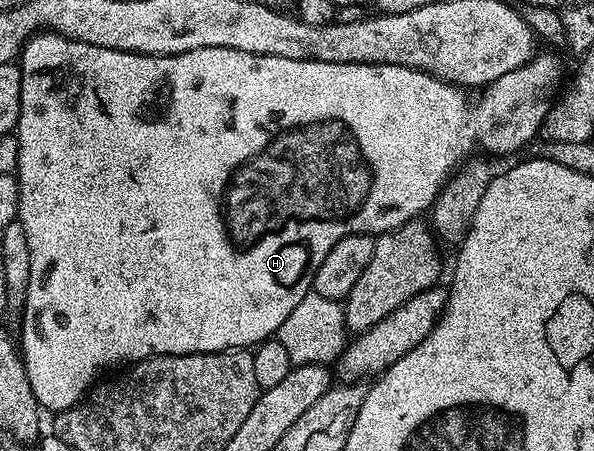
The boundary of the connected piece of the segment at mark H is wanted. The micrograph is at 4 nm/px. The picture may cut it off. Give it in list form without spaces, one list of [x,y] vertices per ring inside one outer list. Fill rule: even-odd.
[[[39,31],[39,32],[38,32],[38,34],[37,34],[37,35],[34,35],[34,36],[33,36],[33,37],[31,37],[31,39],[30,39],[30,40],[29,40],[29,41],[27,41],[27,42],[26,42],[26,43],[25,43],[25,44],[24,44],[24,45],[23,45],[23,46],[22,46],[22,54],[21,54],[21,56],[20,56],[20,66],[21,66],[21,68],[22,68],[22,84],[21,84],[21,85],[20,85],[20,117],[19,117],[19,118],[18,118],[18,126],[17,126],[17,128],[16,128],[16,134],[17,134],[17,137],[18,137],[18,169],[17,169],[17,172],[16,172],[16,178],[17,178],[17,181],[18,181],[18,218],[17,218],[17,222],[20,222],[20,223],[22,223],[22,224],[23,224],[23,225],[24,225],[24,234],[26,234],[26,236],[27,236],[27,237],[28,237],[28,253],[32,253],[32,273],[31,273],[31,274],[30,274],[30,276],[29,276],[29,277],[28,277],[28,289],[27,289],[27,290],[26,290],[26,306],[25,306],[25,307],[23,307],[23,308],[21,308],[21,311],[20,311],[20,315],[22,315],[22,339],[21,339],[21,335],[20,335],[20,350],[21,350],[21,353],[22,353],[22,360],[23,360],[23,361],[24,361],[24,365],[25,365],[25,366],[26,366],[26,372],[27,372],[27,373],[28,373],[28,381],[32,381],[32,393],[33,393],[33,394],[34,394],[34,396],[35,396],[35,397],[36,397],[36,401],[37,401],[37,402],[38,402],[38,405],[39,405],[39,408],[42,408],[42,409],[45,409],[45,410],[46,410],[46,407],[47,407],[47,409],[48,409],[48,410],[50,410],[50,413],[57,413],[57,412],[59,412],[59,411],[67,411],[67,410],[68,410],[68,409],[69,409],[69,408],[70,408],[70,407],[75,407],[75,405],[76,405],[76,404],[78,404],[78,403],[79,403],[79,402],[80,402],[80,401],[81,401],[81,400],[82,400],[82,398],[84,398],[84,396],[85,396],[85,394],[86,394],[86,392],[87,392],[87,391],[89,391],[89,390],[90,390],[90,388],[91,388],[91,387],[93,387],[93,386],[95,386],[95,383],[96,383],[96,380],[97,380],[97,379],[98,379],[98,378],[99,378],[99,376],[98,376],[98,377],[97,377],[97,375],[98,375],[98,374],[100,374],[100,373],[101,373],[101,371],[102,371],[102,370],[104,370],[104,369],[105,369],[105,367],[118,367],[118,368],[114,368],[114,369],[122,369],[122,368],[125,368],[125,367],[126,367],[126,366],[127,366],[127,365],[129,365],[129,364],[132,364],[132,363],[138,363],[138,362],[139,362],[139,361],[140,361],[140,360],[142,360],[142,359],[150,359],[150,358],[151,358],[151,357],[152,357],[152,356],[154,356],[154,355],[195,355],[195,354],[196,354],[196,353],[208,353],[208,352],[209,352],[209,351],[229,351],[229,350],[231,350],[231,349],[250,349],[250,348],[253,348],[253,347],[254,347],[254,346],[255,346],[255,345],[257,345],[257,344],[259,344],[259,343],[262,343],[262,342],[264,342],[264,340],[265,340],[265,339],[269,339],[269,338],[271,338],[271,337],[274,337],[274,336],[277,336],[277,334],[278,334],[278,330],[279,330],[279,329],[280,329],[280,325],[284,325],[284,317],[288,317],[288,313],[292,313],[292,309],[296,309],[296,305],[300,305],[300,301],[304,301],[304,297],[305,297],[305,296],[306,296],[306,295],[308,295],[308,294],[311,294],[311,291],[312,291],[312,288],[313,288],[313,286],[314,286],[314,278],[315,278],[315,277],[316,277],[316,273],[317,273],[317,272],[318,272],[318,270],[319,270],[319,269],[320,269],[320,265],[321,265],[321,264],[322,264],[322,262],[323,262],[323,261],[324,261],[324,257],[328,257],[328,253],[329,253],[329,252],[330,252],[330,250],[331,250],[331,249],[332,249],[332,245],[336,245],[336,241],[340,241],[340,240],[341,240],[341,239],[343,239],[343,238],[344,238],[344,237],[348,237],[348,236],[349,236],[349,235],[373,235],[373,236],[375,236],[375,237],[377,237],[377,236],[379,236],[379,235],[382,235],[382,234],[384,234],[384,233],[385,233],[385,231],[395,231],[395,230],[396,230],[396,228],[397,228],[397,227],[399,227],[399,226],[400,226],[400,225],[404,225],[404,224],[405,224],[405,223],[409,223],[409,222],[410,222],[410,220],[411,220],[411,219],[416,219],[416,218],[419,218],[419,216],[421,216],[421,215],[422,215],[422,214],[423,214],[423,213],[426,213],[426,212],[429,212],[429,211],[430,211],[430,210],[431,210],[431,208],[433,208],[433,206],[434,206],[434,202],[435,202],[435,201],[436,201],[436,197],[437,197],[437,196],[438,196],[438,194],[440,194],[440,192],[442,192],[442,186],[443,186],[443,185],[445,185],[445,183],[446,183],[446,181],[447,181],[447,179],[449,179],[449,178],[450,178],[450,176],[451,176],[451,174],[452,174],[452,172],[453,172],[453,171],[454,171],[454,170],[455,170],[455,168],[457,168],[457,167],[458,167],[458,166],[459,166],[459,164],[461,164],[461,163],[462,163],[462,162],[463,162],[463,160],[465,160],[465,159],[466,159],[466,158],[467,158],[467,156],[469,156],[469,155],[470,155],[470,154],[471,154],[471,152],[473,152],[473,151],[470,151],[470,150],[472,150],[472,149],[473,149],[473,147],[474,147],[474,146],[476,146],[476,145],[477,145],[477,143],[479,143],[479,145],[480,145],[480,146],[482,146],[482,147],[483,147],[483,149],[484,149],[484,150],[486,150],[486,151],[491,151],[491,153],[492,153],[492,154],[494,154],[494,155],[510,155],[510,154],[512,154],[512,153],[513,153],[513,151],[518,151],[518,150],[520,150],[520,149],[521,149],[521,147],[522,147],[522,150],[523,150],[523,149],[526,149],[526,148],[529,148],[529,146],[530,146],[530,144],[531,144],[531,143],[533,143],[533,142],[535,142],[535,140],[537,140],[537,139],[538,139],[538,138],[539,138],[539,135],[540,135],[540,132],[541,132],[541,130],[542,130],[542,123],[543,123],[543,122],[544,122],[544,121],[545,121],[545,120],[546,120],[546,114],[547,114],[547,113],[549,113],[549,111],[550,111],[550,108],[551,108],[551,107],[553,107],[553,106],[554,106],[554,104],[555,104],[555,102],[556,102],[556,92],[557,92],[557,91],[558,91],[558,90],[559,90],[559,87],[558,87],[558,78],[560,78],[560,77],[561,77],[561,75],[562,75],[562,67],[561,67],[561,65],[560,65],[560,64],[558,64],[558,59],[557,59],[557,57],[556,57],[556,56],[554,56],[554,55],[542,55],[542,53],[538,53],[538,54],[535,54],[535,56],[534,56],[534,58],[532,58],[532,59],[530,59],[530,60],[529,60],[529,61],[528,61],[528,62],[526,62],[526,64],[524,64],[524,66],[523,66],[523,67],[520,67],[520,68],[518,68],[518,69],[516,69],[516,70],[515,70],[515,71],[509,71],[509,72],[508,72],[508,73],[504,73],[504,77],[500,77],[500,78],[499,78],[499,79],[497,79],[497,80],[496,80],[496,81],[492,81],[492,82],[491,82],[491,83],[489,83],[489,85],[488,85],[488,86],[487,86],[487,87],[486,87],[486,88],[485,88],[485,90],[483,90],[483,91],[482,91],[482,92],[481,92],[481,94],[479,94],[479,95],[482,95],[482,94],[483,94],[483,95],[482,95],[482,96],[480,96],[480,97],[479,97],[479,99],[478,99],[478,100],[476,100],[476,101],[475,101],[475,103],[473,103],[473,101],[472,101],[472,100],[470,100],[470,99],[469,99],[469,97],[468,97],[468,96],[466,96],[466,95],[469,95],[469,94],[467,94],[467,92],[466,92],[466,91],[465,91],[465,90],[463,90],[463,88],[461,88],[461,87],[459,87],[459,86],[457,86],[457,85],[455,85],[455,84],[453,84],[453,83],[446,83],[446,82],[444,82],[444,80],[442,80],[442,79],[437,79],[437,77],[435,77],[435,75],[429,75],[429,74],[428,74],[428,72],[426,72],[426,71],[418,71],[418,70],[416,70],[416,69],[415,69],[415,67],[405,67],[405,66],[404,66],[404,65],[390,65],[390,64],[388,64],[388,63],[325,63],[325,62],[324,62],[324,61],[292,61],[292,60],[291,60],[291,59],[289,59],[289,58],[288,58],[288,57],[268,57],[268,56],[267,56],[267,55],[257,55],[257,54],[256,54],[256,53],[244,53],[244,52],[243,52],[243,51],[241,51],[241,50],[240,50],[240,49],[224,49],[224,48],[223,48],[223,47],[213,47],[213,48],[212,48],[212,49],[192,49],[192,50],[191,50],[191,51],[189,51],[189,52],[188,52],[188,53],[176,53],[176,54],[175,54],[175,55],[140,55],[140,54],[138,54],[138,52],[136,52],[136,51],[117,51],[117,50],[116,50],[116,49],[108,49],[108,48],[107,48],[107,47],[101,47],[101,46],[100,46],[100,45],[88,45],[88,44],[87,44],[87,43],[85,43],[85,42],[84,42],[84,41],[76,41],[76,40],[75,40],[75,39],[69,39],[69,38],[68,38],[68,37],[64,37],[64,36],[63,36],[63,35],[58,35],[58,34],[57,34],[57,33],[55,33],[55,32],[54,32],[54,31]]]

